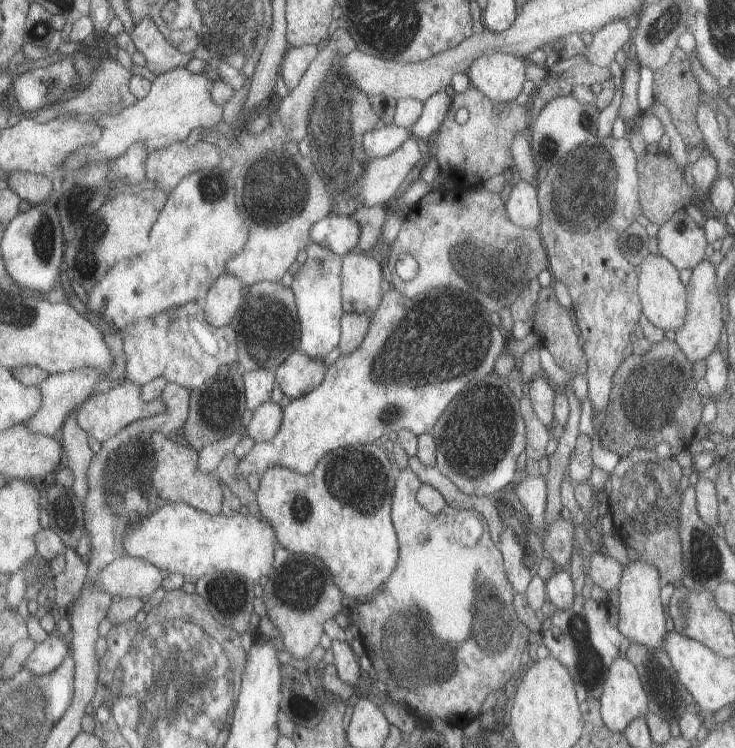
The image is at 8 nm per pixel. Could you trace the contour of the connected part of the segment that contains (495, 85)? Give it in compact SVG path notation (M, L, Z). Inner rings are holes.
M495 52L477 58L467 76L471 86L481 90L481 94L489 96L495 104L523 100L523 84L525 84L525 68L529 62L525 58L517 58L511 54Z

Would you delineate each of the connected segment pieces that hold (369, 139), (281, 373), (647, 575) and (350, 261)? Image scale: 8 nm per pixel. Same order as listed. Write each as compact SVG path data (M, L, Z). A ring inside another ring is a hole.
M379 124L373 130L365 132L361 144L365 154L371 158L385 158L391 152L395 152L403 142L411 138L411 132L407 128L399 128L395 124Z
M295 350L277 370L281 392L291 400L313 392L325 380L327 368L323 360L307 356L305 350Z
M631 560L623 566L621 582L617 586L617 610L619 610L619 630L625 634L625 638L631 638L631 642L639 642L641 646L649 646L649 650L659 648L661 642L667 636L667 622L665 612L659 598L661 590L661 574L655 566L651 566L645 560Z
M349 252L347 256L343 256L343 310L345 314L373 314L377 310L377 306L381 304L385 292L381 290L381 264L373 260L371 254L363 256L363 254L355 254Z

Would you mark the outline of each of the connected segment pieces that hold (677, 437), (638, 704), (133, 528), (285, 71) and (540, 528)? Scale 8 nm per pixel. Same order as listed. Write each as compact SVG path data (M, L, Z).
M663 338L645 354L627 356L613 376L605 410L595 416L601 444L615 452L621 448L623 440L631 446L643 448L655 448L655 444L665 440L671 444L673 456L687 450L695 440L695 428L701 422L703 412L695 386L697 380L693 380L693 362L689 362L677 342Z
M625 656L613 660L599 702L601 720L613 732L623 732L631 720L649 712L649 694L643 688L635 664Z
M171 502L147 522L139 524L139 520L141 516L137 516L137 512L131 514L129 532L125 536L127 554L131 558L143 558L161 570L169 570L171 574L193 576L195 580L201 580L219 572L237 572L257 584L257 580L263 582L275 570L273 566L279 536L273 522L265 516L215 516L189 504Z
M313 44L299 46L299 48L289 48L285 52L285 62L281 66L281 80L285 82L289 94L299 86L299 80L307 66L313 62L313 58L319 54L319 48Z
M527 476L515 484L513 492L525 506L529 518L533 518L535 530L545 536L545 508L547 508L547 480L543 476Z

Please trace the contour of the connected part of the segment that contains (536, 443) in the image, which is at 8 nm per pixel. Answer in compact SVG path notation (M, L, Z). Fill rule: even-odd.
M523 396L521 400L521 408L519 412L523 414L523 420L527 424L527 458L533 458L533 460L541 460L545 456L545 444L547 440L551 440L551 428L545 426L537 414L535 414L535 408L533 408L533 402L529 396Z

